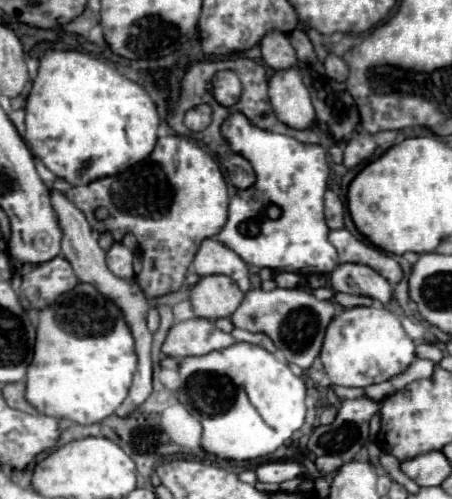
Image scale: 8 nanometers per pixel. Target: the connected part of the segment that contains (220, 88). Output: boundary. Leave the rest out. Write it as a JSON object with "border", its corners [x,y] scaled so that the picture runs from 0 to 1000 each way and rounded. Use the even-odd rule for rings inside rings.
{"border":[[[489,140],[476,148],[480,160],[471,160],[471,176],[476,176],[476,196],[489,212],[511,212],[529,200],[533,192],[533,164],[524,156],[520,144],[511,140]],[[515,184],[515,192],[507,192]]]}

